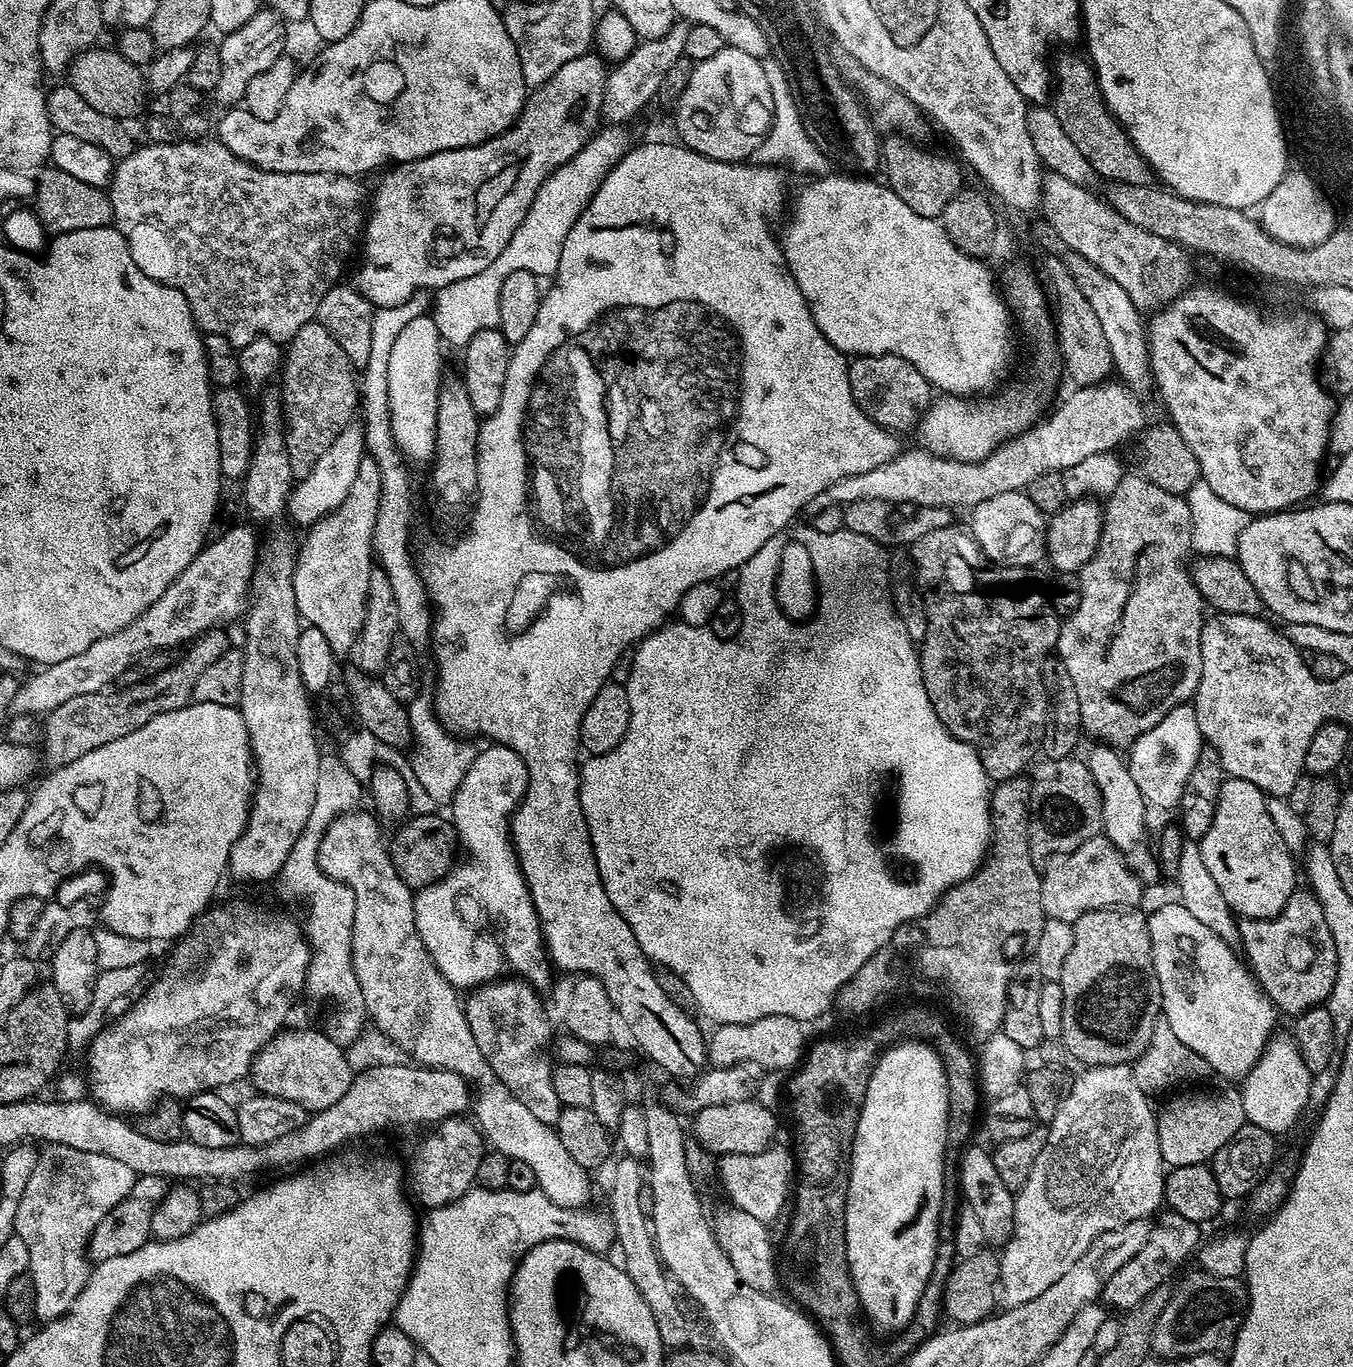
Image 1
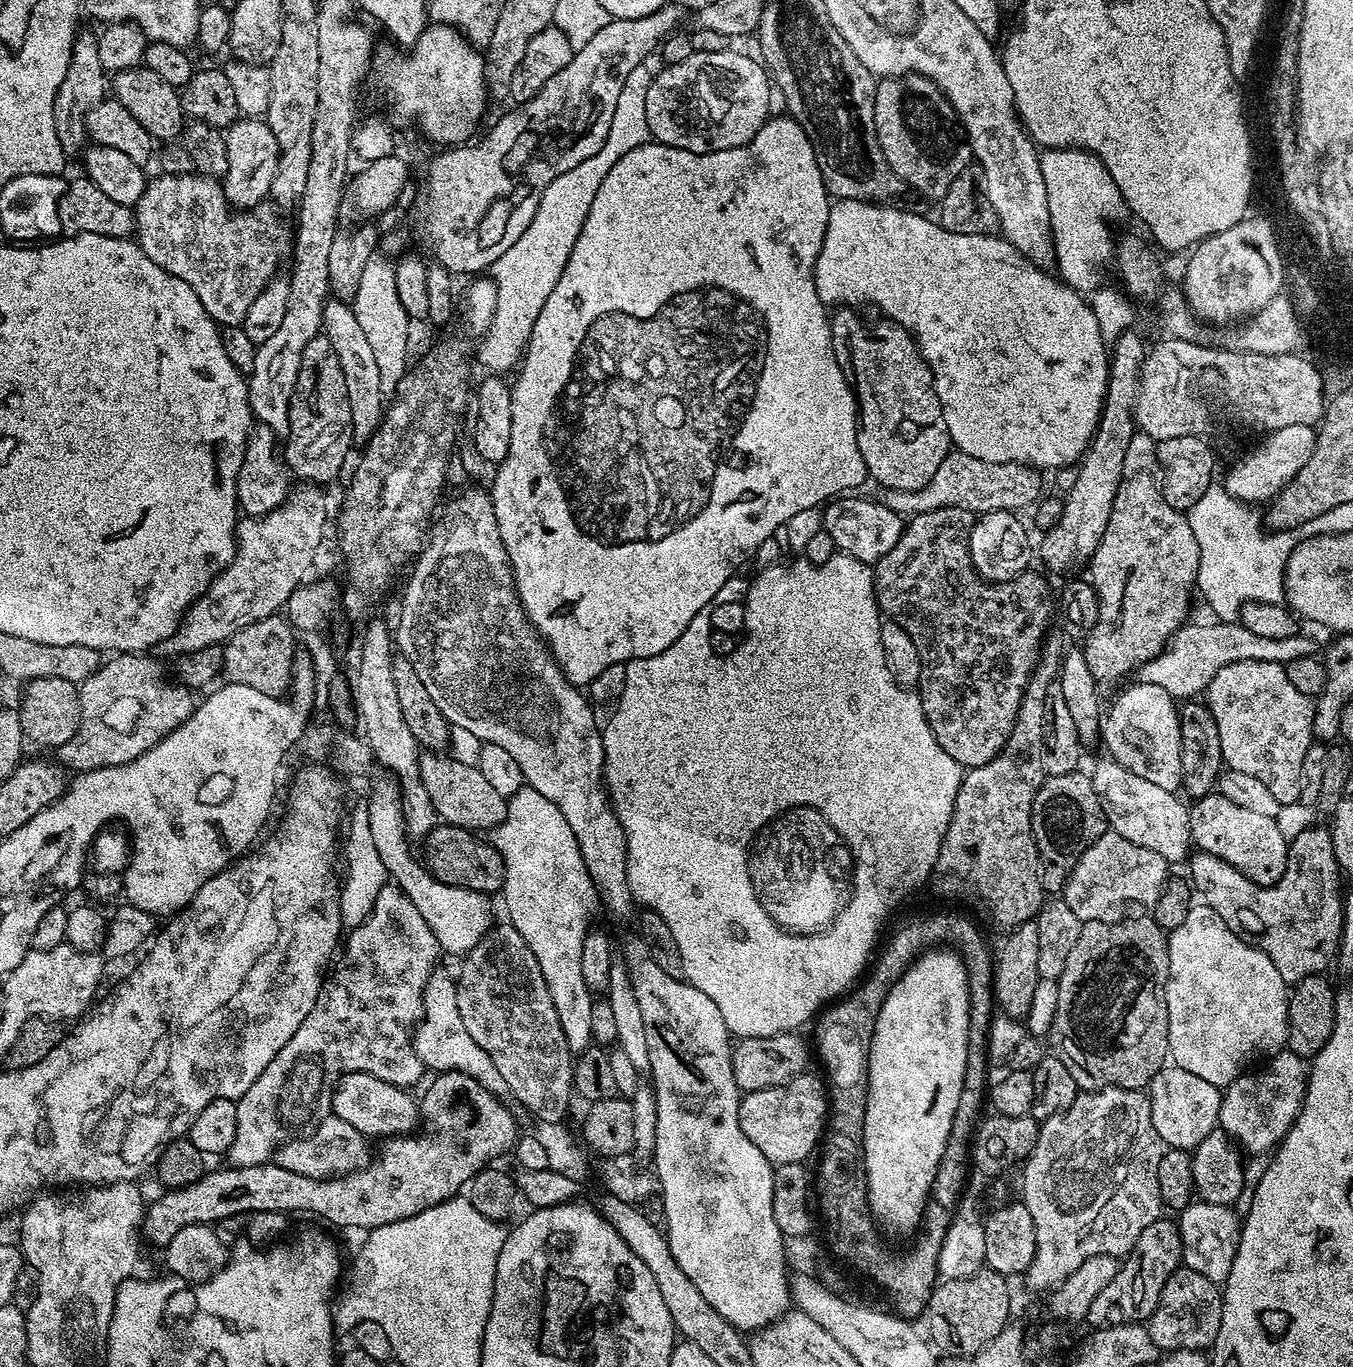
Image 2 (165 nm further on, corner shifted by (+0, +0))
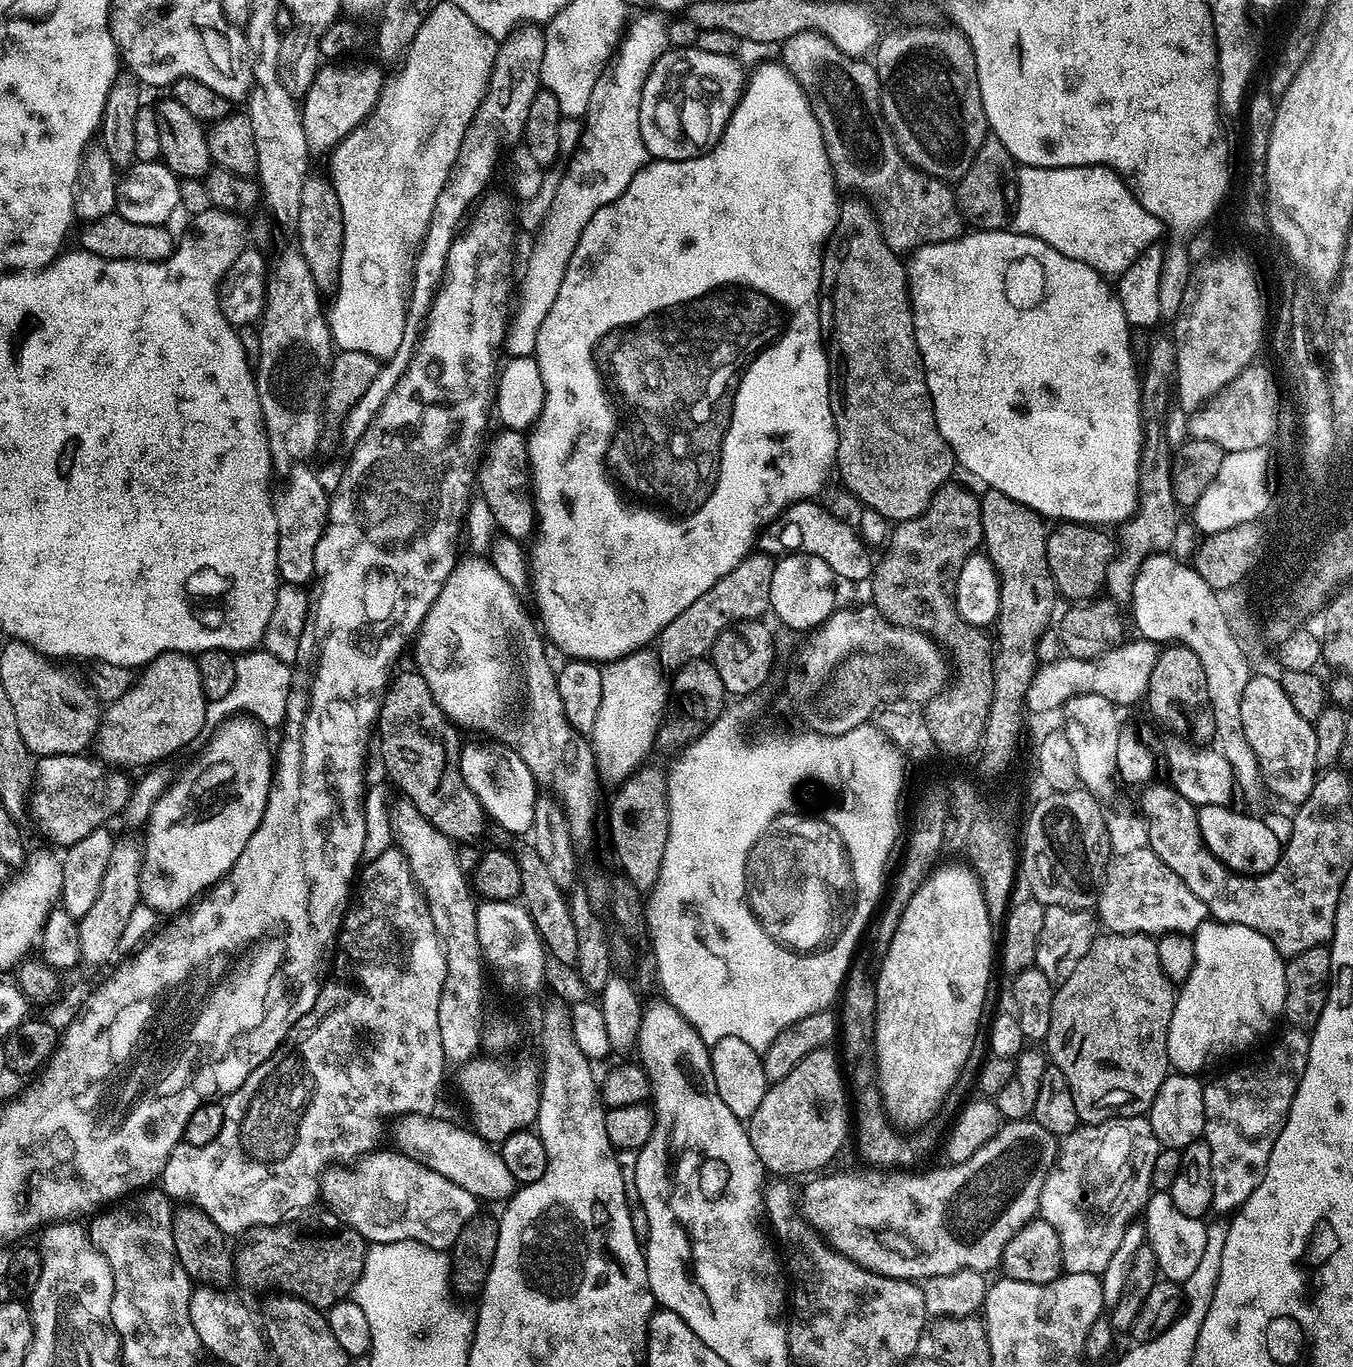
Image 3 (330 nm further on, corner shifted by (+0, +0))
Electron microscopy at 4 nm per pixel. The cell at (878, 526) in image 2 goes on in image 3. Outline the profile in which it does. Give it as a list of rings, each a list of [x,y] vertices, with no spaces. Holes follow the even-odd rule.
[[[815,499],[797,500],[796,503],[790,505],[779,517],[778,523],[769,524],[767,529],[760,533],[759,547],[769,554],[776,554],[780,544],[786,548],[784,550],[792,550],[797,547],[796,543],[800,543],[799,547],[805,553],[822,558],[841,581],[867,581],[874,567],[874,556],[868,553],[869,545],[853,525],[851,528],[846,521],[839,520],[834,513],[827,512],[822,505],[816,503],[820,502]]]

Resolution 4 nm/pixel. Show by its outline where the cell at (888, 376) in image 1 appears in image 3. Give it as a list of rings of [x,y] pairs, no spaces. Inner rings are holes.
[[[844,198],[840,200],[840,216],[836,219],[836,230],[830,237],[831,243],[836,243],[836,281],[832,284],[832,341],[826,344],[828,362],[834,373],[834,388],[838,393],[838,400],[844,403],[843,412],[836,417],[836,462],[835,471],[840,472],[844,484],[861,500],[860,504],[865,508],[873,508],[884,516],[888,522],[899,522],[918,518],[930,506],[934,494],[944,484],[953,479],[952,471],[957,471],[956,455],[950,450],[946,438],[938,430],[938,422],[934,418],[932,409],[932,393],[928,377],[924,374],[924,363],[918,350],[916,331],[912,321],[912,302],[908,294],[908,274],[903,259],[884,241],[884,235],[880,229],[880,222],[868,201],[863,198]]]

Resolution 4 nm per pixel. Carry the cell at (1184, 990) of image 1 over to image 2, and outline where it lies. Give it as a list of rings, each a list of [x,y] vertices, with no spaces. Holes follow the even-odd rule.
[[[1203,902],[1197,903],[1189,912],[1186,914],[1186,922],[1182,922],[1182,926],[1178,926],[1173,932],[1167,933],[1168,937],[1168,957],[1170,958],[1170,974],[1168,975],[1168,985],[1166,986],[1166,1010],[1168,1011],[1168,1051],[1171,1059],[1174,1061],[1175,1067],[1181,1068],[1182,1070],[1190,1070],[1190,1074],[1196,1074],[1198,1078],[1202,1078],[1205,1082],[1210,1082],[1215,1088],[1221,1090],[1228,1087],[1228,1085],[1234,1083],[1237,1078],[1245,1075],[1249,1071],[1250,1066],[1255,1060],[1263,1061],[1265,1058],[1271,1058],[1276,1055],[1277,1052],[1281,1051],[1288,1043],[1288,998],[1290,995],[1289,985],[1285,984],[1282,974],[1278,974],[1278,970],[1274,967],[1274,962],[1270,962],[1268,955],[1257,948],[1253,948],[1252,945],[1248,944],[1242,938],[1238,938],[1234,934],[1234,930],[1230,930],[1230,926],[1226,926],[1226,922],[1222,922],[1222,918],[1218,918],[1218,914],[1214,914],[1214,910],[1210,910],[1203,904]]]

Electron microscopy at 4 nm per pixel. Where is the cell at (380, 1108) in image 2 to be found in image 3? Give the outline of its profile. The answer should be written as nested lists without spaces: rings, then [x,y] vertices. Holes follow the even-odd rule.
[[[408,1112],[393,1121],[393,1128],[390,1128],[394,1136],[393,1144],[395,1149],[404,1156],[408,1156],[420,1164],[426,1165],[428,1168],[434,1170],[438,1174],[442,1174],[444,1178],[448,1178],[450,1182],[467,1190],[470,1194],[474,1194],[479,1201],[490,1200],[492,1202],[500,1200],[499,1202],[511,1199],[513,1193],[516,1191],[518,1185],[516,1178],[512,1172],[506,1167],[506,1162],[503,1162],[499,1151],[489,1142],[477,1135],[469,1127],[464,1128],[442,1118],[438,1118],[429,1113]]]

